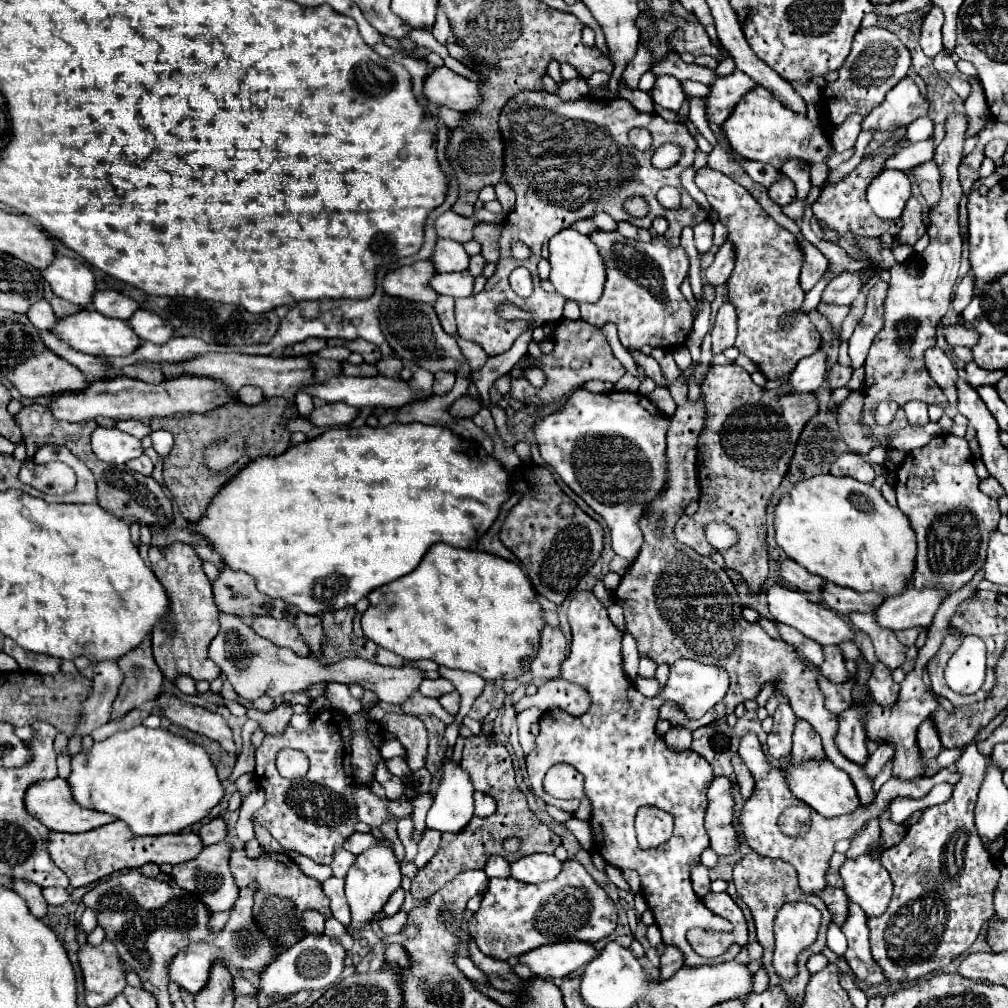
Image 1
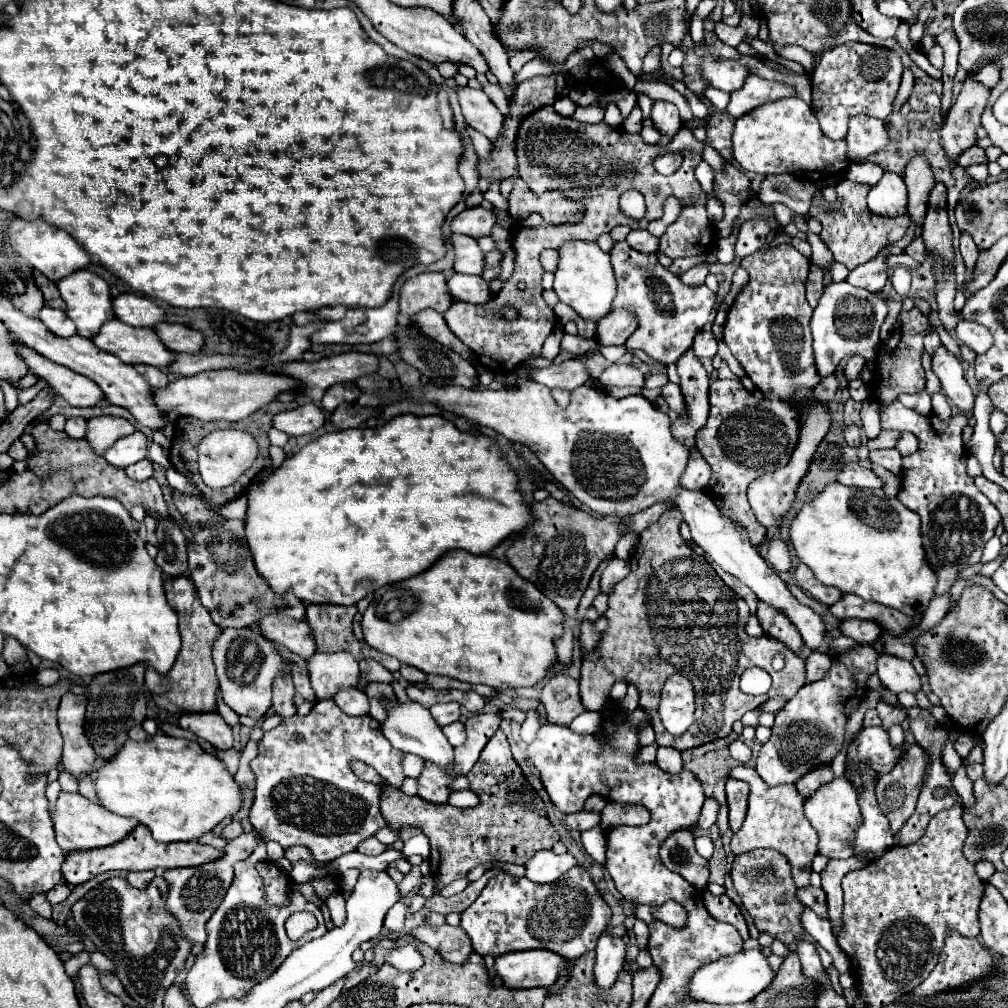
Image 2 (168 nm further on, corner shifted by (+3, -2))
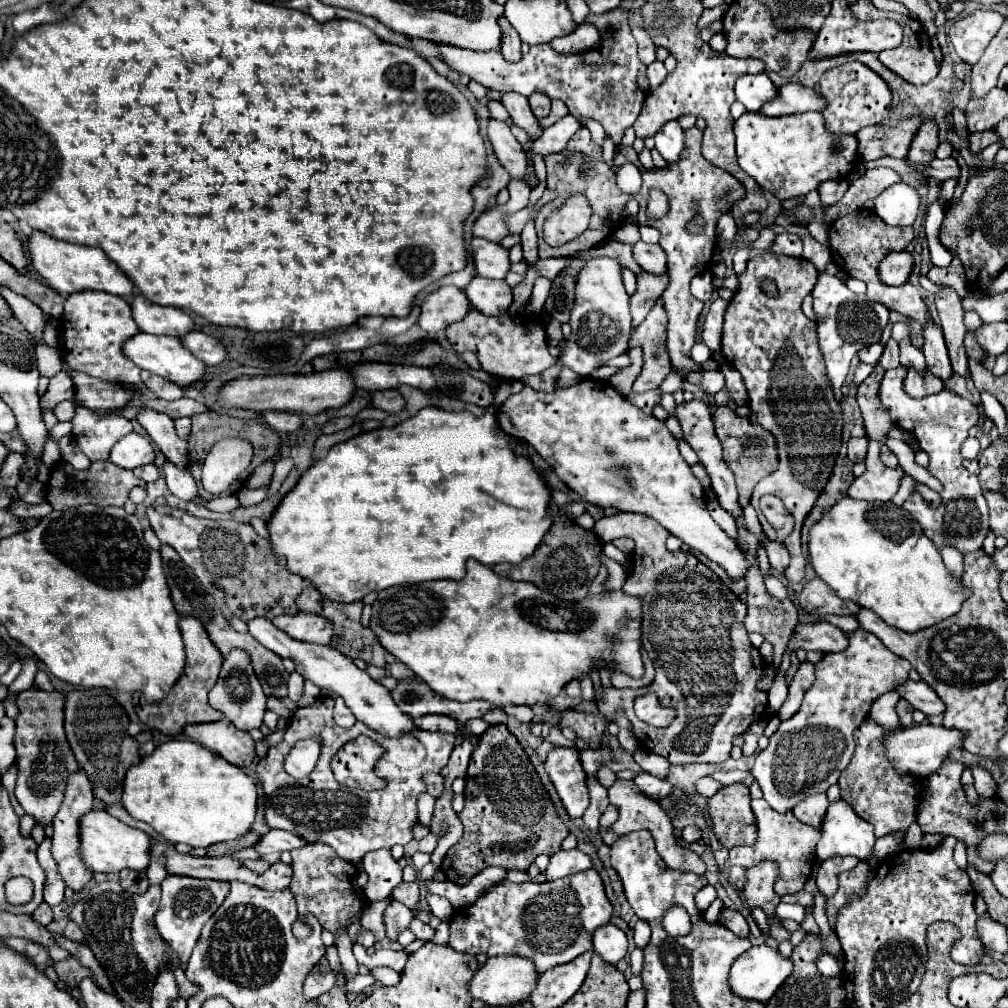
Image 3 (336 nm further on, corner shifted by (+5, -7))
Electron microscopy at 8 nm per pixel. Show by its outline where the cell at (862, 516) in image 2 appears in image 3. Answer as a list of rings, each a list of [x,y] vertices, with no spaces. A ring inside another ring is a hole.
[[[843,497],[809,529],[807,539],[809,561],[819,579],[823,579],[839,597],[851,599],[857,605],[871,609],[889,625],[915,633],[927,629],[961,609],[961,603],[967,595],[961,581],[953,579],[943,565],[939,549],[925,537],[923,529],[917,527],[917,521],[903,507],[895,503],[879,501],[859,501],[853,497]]]

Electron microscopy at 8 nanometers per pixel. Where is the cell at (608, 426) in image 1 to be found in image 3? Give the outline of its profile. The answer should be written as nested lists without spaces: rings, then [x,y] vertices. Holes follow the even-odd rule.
[[[581,381],[579,385],[553,393],[535,391],[525,385],[519,393],[513,393],[503,401],[497,413],[497,423],[509,437],[531,445],[555,471],[555,475],[583,501],[597,505],[601,509],[615,507],[617,511],[649,515],[657,519],[675,537],[679,537],[683,543],[687,543],[693,551],[719,563],[731,579],[743,579],[747,575],[751,563],[745,557],[747,555],[745,547],[737,543],[733,537],[729,537],[711,519],[703,501],[705,491],[699,485],[699,481],[691,475],[689,463],[681,457],[677,439],[669,433],[663,421],[631,405],[609,383]]]

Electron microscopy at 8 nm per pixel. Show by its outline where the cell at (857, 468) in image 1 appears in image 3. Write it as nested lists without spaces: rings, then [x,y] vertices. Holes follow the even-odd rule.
[[[869,455],[867,471],[853,479],[853,483],[847,489],[847,495],[853,499],[865,499],[865,501],[891,501],[891,497],[899,489],[899,479],[903,475],[903,469],[889,469],[885,467],[877,455]],[[873,459],[873,461],[871,461]]]

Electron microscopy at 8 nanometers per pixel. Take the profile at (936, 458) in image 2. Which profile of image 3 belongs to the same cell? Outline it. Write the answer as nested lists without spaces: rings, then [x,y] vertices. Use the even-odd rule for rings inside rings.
[[[905,367],[885,371],[883,383],[879,387],[881,405],[887,409],[893,425],[899,425],[901,429],[905,429],[917,439],[919,447],[931,459],[927,471],[935,475],[943,485],[943,491],[939,493],[941,503],[935,509],[931,509],[927,501],[919,497],[919,493],[913,493],[903,503],[903,507],[915,517],[923,533],[933,541],[937,549],[943,549],[945,545],[951,545],[961,553],[971,553],[975,549],[981,549],[989,533],[989,511],[987,511],[987,503],[983,497],[983,489],[977,481],[977,475],[971,475],[963,467],[963,457],[959,453],[961,443],[967,439],[967,431],[977,425],[977,419],[979,419],[977,405],[947,389],[943,389],[937,395],[915,401],[905,395],[903,379],[905,379]]]

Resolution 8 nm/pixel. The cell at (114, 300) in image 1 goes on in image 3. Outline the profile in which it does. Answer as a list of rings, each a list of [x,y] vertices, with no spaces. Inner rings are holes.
[[[137,295],[131,303],[133,321],[139,325],[143,333],[153,335],[173,335],[181,337],[189,329],[193,329],[193,321],[187,313],[177,307],[161,307],[143,295]]]

